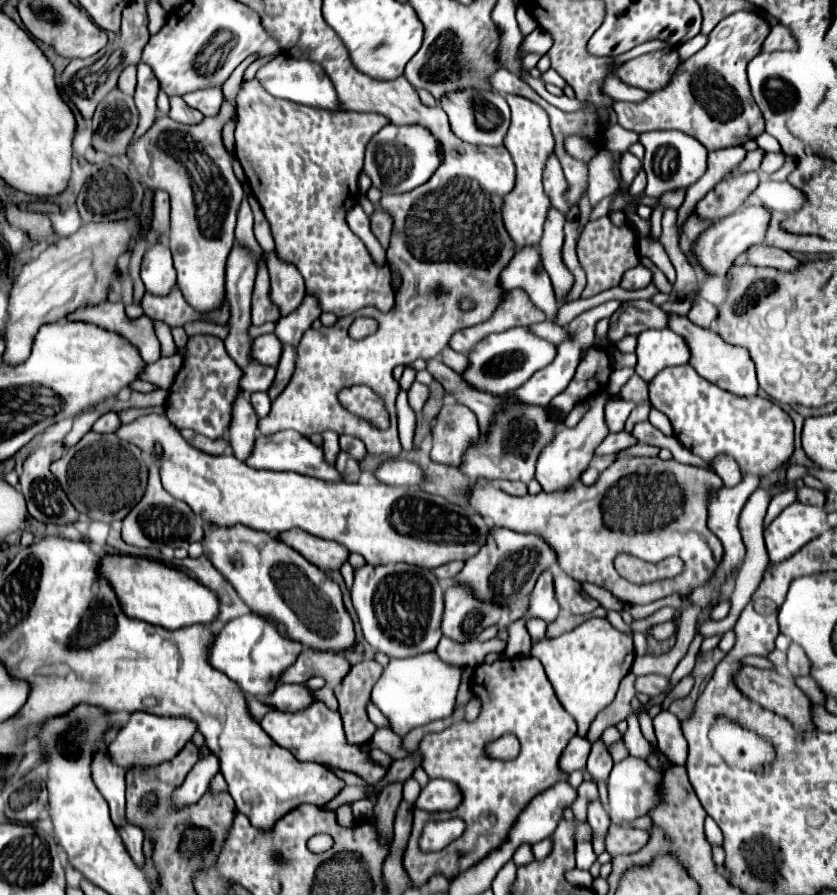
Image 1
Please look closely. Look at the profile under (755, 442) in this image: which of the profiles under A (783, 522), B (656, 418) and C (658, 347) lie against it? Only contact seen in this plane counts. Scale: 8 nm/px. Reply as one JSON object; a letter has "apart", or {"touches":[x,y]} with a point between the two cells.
{"A":"apart","B":{"touches":[667,418]},"C":{"touches":[664,368]}}

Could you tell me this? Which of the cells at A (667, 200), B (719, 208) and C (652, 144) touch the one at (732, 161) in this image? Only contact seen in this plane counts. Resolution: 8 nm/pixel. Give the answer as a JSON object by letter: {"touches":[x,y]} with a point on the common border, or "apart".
{"A":{"touches":[684,200]},"B":{"touches":[711,189]},"C":{"touches":[702,174]}}

